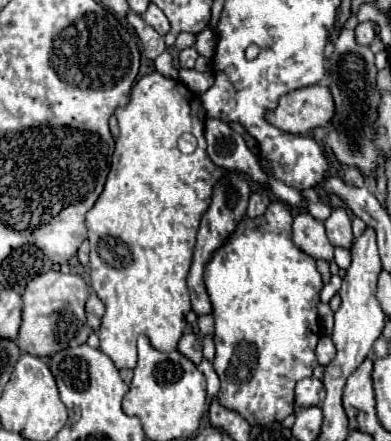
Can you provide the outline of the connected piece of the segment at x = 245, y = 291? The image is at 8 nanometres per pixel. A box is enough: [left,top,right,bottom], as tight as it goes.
[204,201,322,425]

